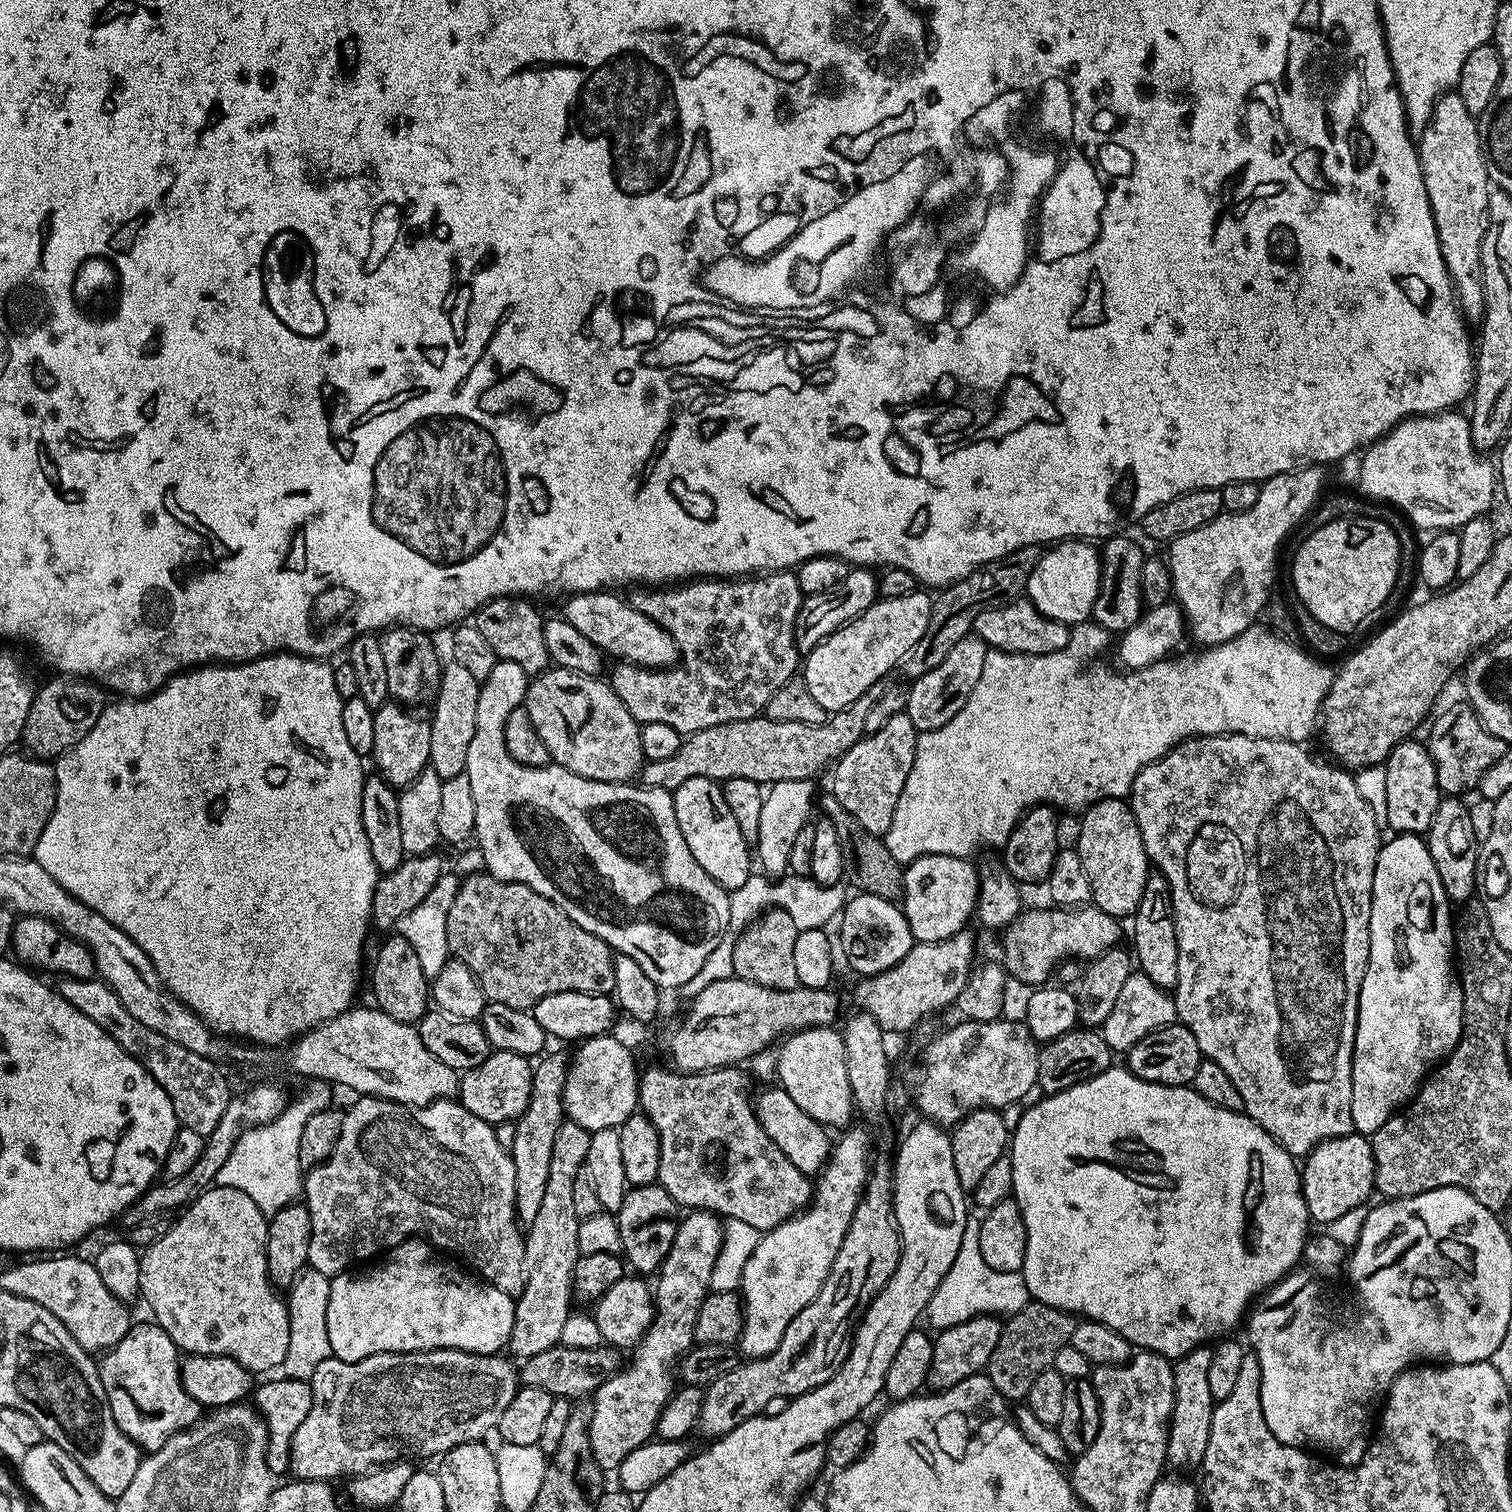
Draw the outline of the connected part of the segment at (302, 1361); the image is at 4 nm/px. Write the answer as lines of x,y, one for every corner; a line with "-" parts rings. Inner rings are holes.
307,1267
288,1290
286,1303
290,1318
290,1337
282,1365
283,1375
287,1379
309,1381
317,1366
332,1356
329,1331
326,1329
326,1308
329,1306
331,1284
331,1277

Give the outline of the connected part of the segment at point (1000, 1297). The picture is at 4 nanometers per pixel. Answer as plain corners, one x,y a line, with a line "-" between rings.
968,1223
962,1234
962,1246
958,1246
958,1258
954,1258
954,1266
950,1266
950,1274
942,1278
942,1286
938,1286
934,1298
930,1298
926,1320
933,1324
933,1329
958,1326
975,1316
1007,1318
1030,1302
1028,1287
1020,1272
1000,1273
986,1266
979,1250
978,1234
979,1223

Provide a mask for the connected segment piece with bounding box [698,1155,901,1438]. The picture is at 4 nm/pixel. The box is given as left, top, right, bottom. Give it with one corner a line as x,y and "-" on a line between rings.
877,1155
868,1173
868,1184
864,1188
862,1198
858,1202
858,1210
854,1210
854,1218
850,1218
850,1230
846,1230
846,1238
842,1238
842,1246
838,1250
838,1258
834,1258
834,1266
814,1302
802,1309
786,1326
786,1334
782,1334
782,1342
778,1342
778,1350
774,1354
763,1356
761,1360
749,1359
747,1362
737,1363
735,1368
722,1374
717,1380
704,1388
702,1414
698,1425
699,1435
715,1438
730,1434
742,1422
761,1415
767,1404
775,1400
779,1402
795,1398
830,1382
834,1378
836,1369
846,1362
848,1349
852,1346
852,1338
856,1325
864,1316
864,1311
870,1306
872,1299
880,1293
882,1286
894,1274
900,1261
900,1227
894,1214
892,1205
892,1170
893,1161

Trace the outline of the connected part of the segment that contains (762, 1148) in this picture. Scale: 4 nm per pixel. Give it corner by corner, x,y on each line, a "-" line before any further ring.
666,1066
665,1068
650,1068
647,1071
641,1071
638,1108
643,1115
650,1118
650,1122
654,1122
654,1130
658,1130
658,1138
660,1139
658,1183
664,1187
666,1194
670,1194
670,1198
674,1198
674,1202
681,1209
715,1212
717,1216
727,1218
729,1221
746,1222
748,1228
752,1228
758,1234
763,1234
769,1232
771,1228
777,1228
782,1222
789,1220
791,1216
797,1216
798,1213
803,1212
812,1200
814,1184
809,1176
802,1174
802,1170
798,1170
798,1166
794,1166
794,1162
790,1162
790,1158
786,1158
786,1154
782,1154
782,1150
778,1150
778,1146
774,1146
774,1142
770,1142
770,1134
766,1134
762,1130
762,1126
756,1117
753,1093
751,1091
748,1093
748,1080
740,1071
741,1069
736,1066
709,1068
707,1072
690,1072
687,1074
671,1070

